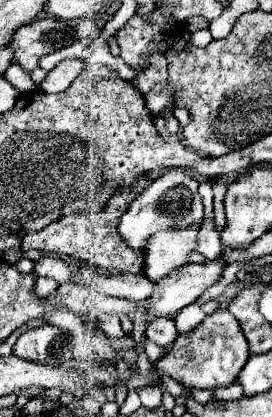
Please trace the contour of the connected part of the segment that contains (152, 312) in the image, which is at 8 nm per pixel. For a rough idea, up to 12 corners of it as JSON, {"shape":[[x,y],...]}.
{"shape":[[222,260],[160,280],[146,314],[172,318],[218,282]]}

